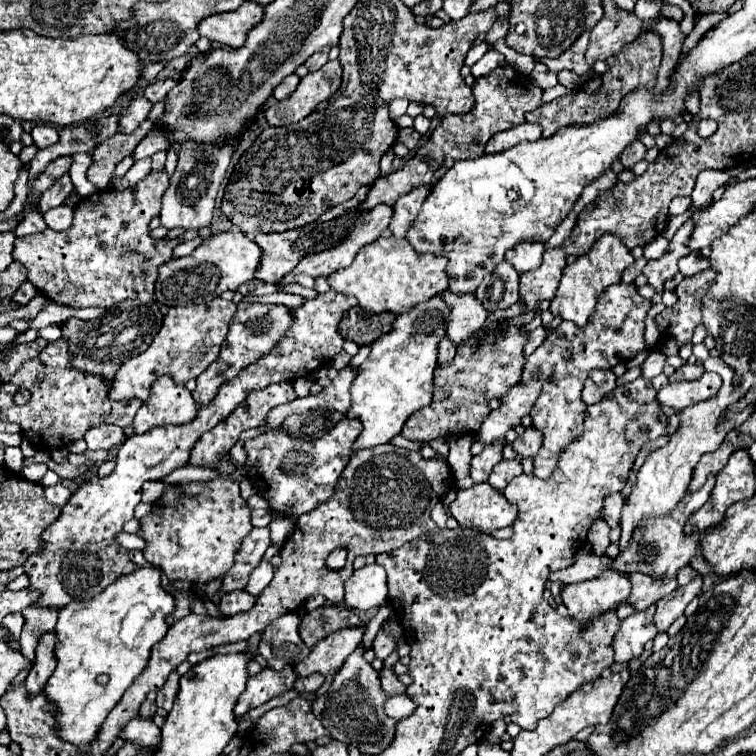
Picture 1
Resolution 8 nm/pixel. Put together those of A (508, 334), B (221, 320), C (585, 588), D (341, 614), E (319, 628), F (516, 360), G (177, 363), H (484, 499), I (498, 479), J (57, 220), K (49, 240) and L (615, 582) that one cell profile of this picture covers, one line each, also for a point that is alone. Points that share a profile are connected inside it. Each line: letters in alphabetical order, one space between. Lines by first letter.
A F
B G
C L
D E
H
I
J
K

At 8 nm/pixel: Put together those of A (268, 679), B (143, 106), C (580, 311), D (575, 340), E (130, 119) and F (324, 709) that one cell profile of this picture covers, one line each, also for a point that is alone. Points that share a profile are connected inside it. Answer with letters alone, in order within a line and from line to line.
A
B E
C
D
F

